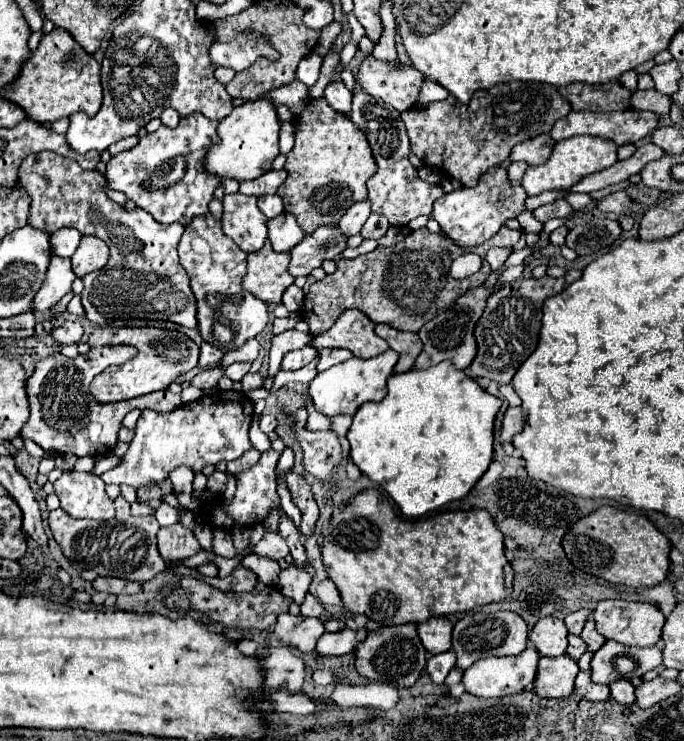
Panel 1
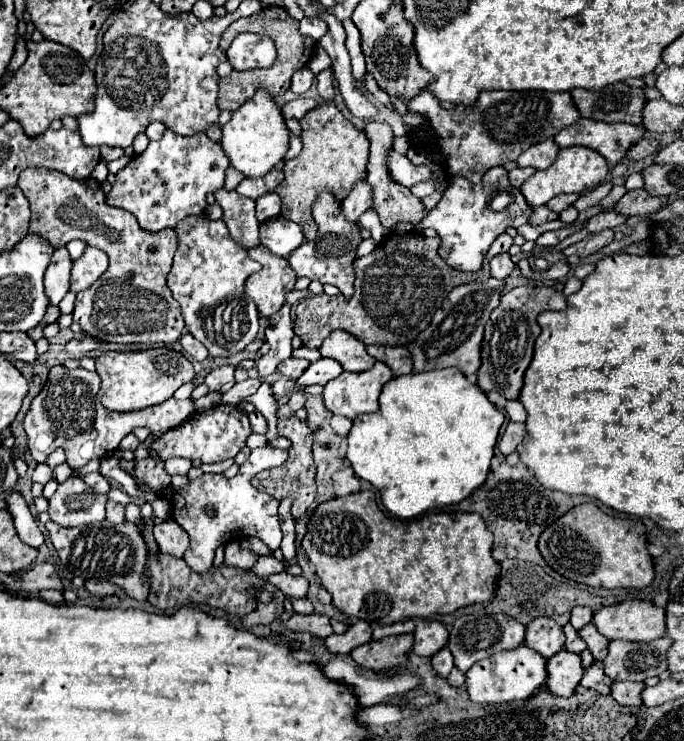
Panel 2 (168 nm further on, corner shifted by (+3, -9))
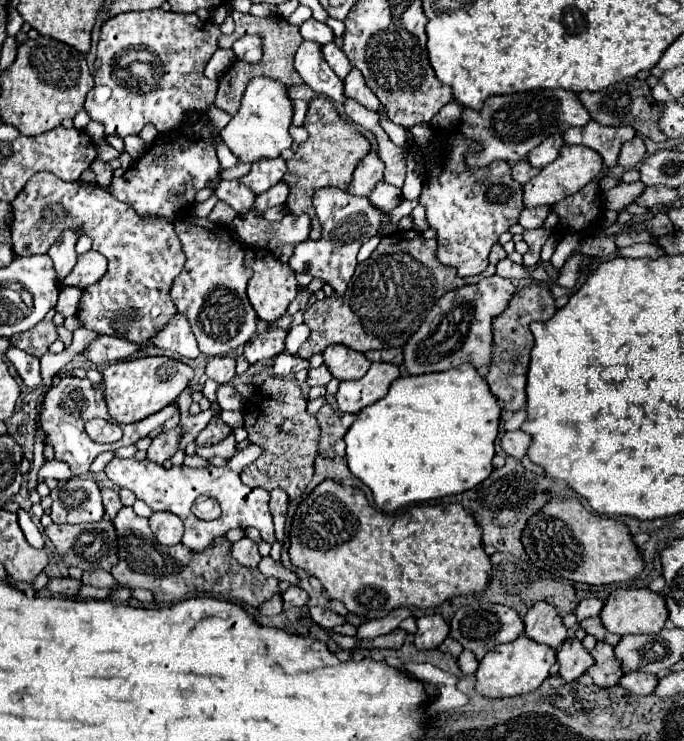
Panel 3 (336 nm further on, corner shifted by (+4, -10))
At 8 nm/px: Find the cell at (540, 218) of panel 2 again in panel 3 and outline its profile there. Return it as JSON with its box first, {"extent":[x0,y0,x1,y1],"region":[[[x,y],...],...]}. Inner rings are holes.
{"extent":[518,206,550,230],"region":[[[536,206],[536,208],[524,208],[522,214],[520,214],[520,220],[518,224],[524,228],[524,230],[532,230],[532,228],[540,228],[542,222],[546,220],[550,208],[548,206]]]}

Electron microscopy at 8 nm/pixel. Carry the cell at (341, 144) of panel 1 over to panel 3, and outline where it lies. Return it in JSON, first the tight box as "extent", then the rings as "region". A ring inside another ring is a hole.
{"extent":[284,96,370,240],"region":[[[322,96],[310,100],[304,128],[310,134],[308,140],[304,144],[300,144],[300,148],[294,152],[294,156],[286,162],[288,172],[284,174],[284,182],[290,184],[290,196],[286,200],[286,208],[292,214],[306,212],[312,218],[310,238],[318,240],[322,236],[322,226],[320,226],[320,222],[314,214],[314,206],[312,206],[314,192],[318,188],[326,188],[326,186],[348,188],[352,182],[352,174],[354,174],[358,160],[362,160],[366,150],[370,150],[370,140],[356,128],[356,124],[342,120],[340,114],[336,112],[334,104]]]}

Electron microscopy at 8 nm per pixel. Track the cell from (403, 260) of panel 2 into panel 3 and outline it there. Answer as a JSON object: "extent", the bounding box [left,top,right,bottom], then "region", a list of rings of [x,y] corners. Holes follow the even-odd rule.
{"extent":[298,230,506,358],"region":[[[396,230],[388,236],[384,236],[378,244],[378,248],[372,252],[372,256],[366,262],[360,262],[356,266],[356,272],[350,280],[350,284],[346,286],[346,294],[338,296],[336,292],[324,300],[314,302],[306,314],[304,314],[304,324],[312,330],[310,338],[300,346],[298,356],[300,358],[310,358],[314,354],[324,352],[330,344],[344,344],[348,348],[354,348],[356,352],[368,352],[368,350],[378,350],[378,348],[392,348],[392,346],[404,346],[410,336],[418,330],[418,326],[422,324],[422,320],[428,316],[430,308],[450,290],[470,284],[474,280],[492,276],[496,272],[496,264],[500,260],[506,258],[506,252],[502,248],[502,244],[494,244],[492,252],[490,252],[490,264],[488,268],[478,276],[478,278],[460,278],[456,274],[456,268],[444,266],[438,258],[436,258],[436,240],[426,240],[420,232],[410,230]]]}

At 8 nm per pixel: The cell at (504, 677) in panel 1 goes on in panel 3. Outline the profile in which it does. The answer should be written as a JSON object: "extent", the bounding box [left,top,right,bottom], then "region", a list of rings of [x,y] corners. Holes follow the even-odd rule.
{"extent":[476,634,556,698],"region":[[[524,634],[518,636],[516,640],[508,642],[508,644],[498,644],[494,648],[500,648],[500,650],[490,650],[482,658],[478,672],[476,672],[476,690],[488,698],[520,696],[520,694],[532,692],[550,676],[550,668],[556,662],[556,650],[554,648],[538,644]]]}

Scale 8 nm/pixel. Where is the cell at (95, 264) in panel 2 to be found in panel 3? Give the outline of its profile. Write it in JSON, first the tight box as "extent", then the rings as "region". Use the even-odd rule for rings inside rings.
{"extent":[62,250,106,288],"region":[[[88,250],[78,256],[76,266],[72,272],[62,280],[64,286],[76,286],[86,288],[90,284],[96,284],[106,274],[106,258],[94,250]]]}

